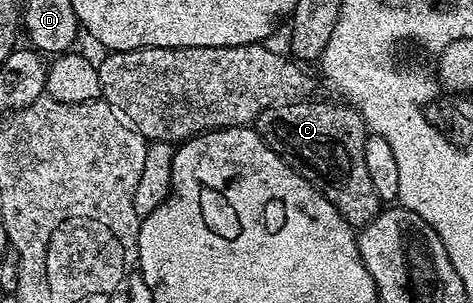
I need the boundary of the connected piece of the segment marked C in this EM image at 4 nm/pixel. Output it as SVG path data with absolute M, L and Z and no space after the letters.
M298 100L267 108L255 121L257 134L291 168L303 176L323 195L349 225L360 228L381 213L383 203L371 184L367 163L363 161L363 144L367 127L359 111L344 101L313 102Z

